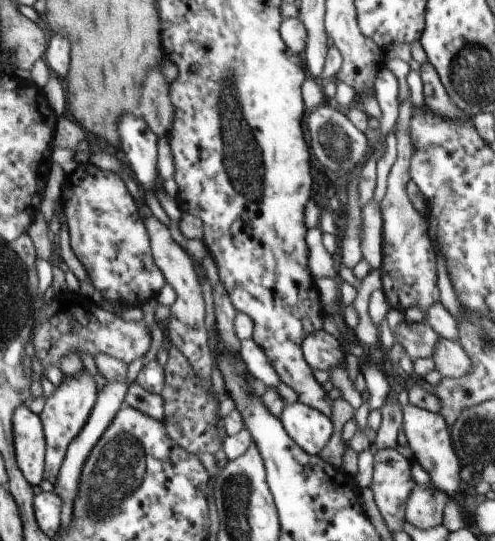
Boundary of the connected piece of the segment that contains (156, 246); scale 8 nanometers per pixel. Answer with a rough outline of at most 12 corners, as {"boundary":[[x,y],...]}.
{"boundary":[[150,212],[155,264],[176,292],[170,341],[200,377],[213,372],[192,257]]}

